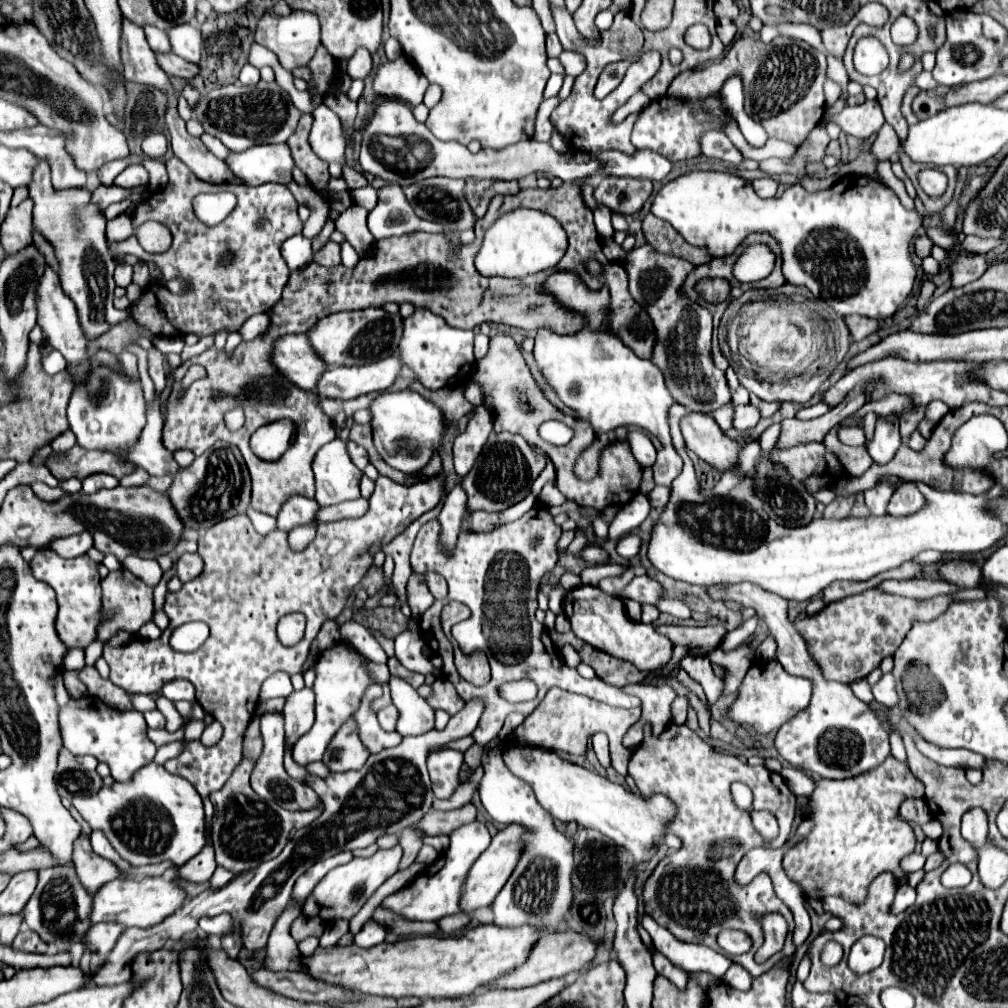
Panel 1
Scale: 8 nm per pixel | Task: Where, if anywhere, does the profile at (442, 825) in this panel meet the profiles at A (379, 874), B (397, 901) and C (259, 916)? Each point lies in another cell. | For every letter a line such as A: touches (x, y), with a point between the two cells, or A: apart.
A: apart
B: touches (462, 825)
C: touches (422, 816)

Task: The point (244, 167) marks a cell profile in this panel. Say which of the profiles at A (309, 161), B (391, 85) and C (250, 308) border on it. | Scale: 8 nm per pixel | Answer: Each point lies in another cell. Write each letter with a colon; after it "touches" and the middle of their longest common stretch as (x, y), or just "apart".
A: touches (291, 153)
B: apart
C: touches (266, 183)

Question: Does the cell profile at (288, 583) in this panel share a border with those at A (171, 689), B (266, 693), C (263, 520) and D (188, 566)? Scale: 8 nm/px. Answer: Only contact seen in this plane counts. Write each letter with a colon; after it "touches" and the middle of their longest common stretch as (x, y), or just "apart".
A: touches (183, 679)
B: touches (268, 677)
C: touches (256, 529)
D: touches (201, 570)

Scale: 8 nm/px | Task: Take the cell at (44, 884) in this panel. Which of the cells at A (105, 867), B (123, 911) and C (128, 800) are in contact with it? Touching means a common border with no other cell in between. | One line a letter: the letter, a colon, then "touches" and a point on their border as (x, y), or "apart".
A: touches (81, 882)
B: touches (90, 909)
C: apart

